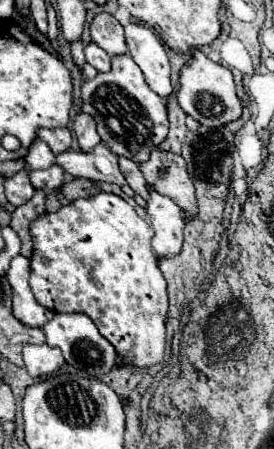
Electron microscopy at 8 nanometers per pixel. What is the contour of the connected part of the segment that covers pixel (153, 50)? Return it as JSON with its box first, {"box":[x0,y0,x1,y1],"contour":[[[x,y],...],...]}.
{"box":[124,24,172,100],"contour":[[[128,24],[124,30],[126,30],[128,54],[134,58],[134,62],[144,72],[148,86],[160,98],[168,100],[168,96],[172,94],[170,62],[168,62],[168,54],[162,42],[144,24]]]}

